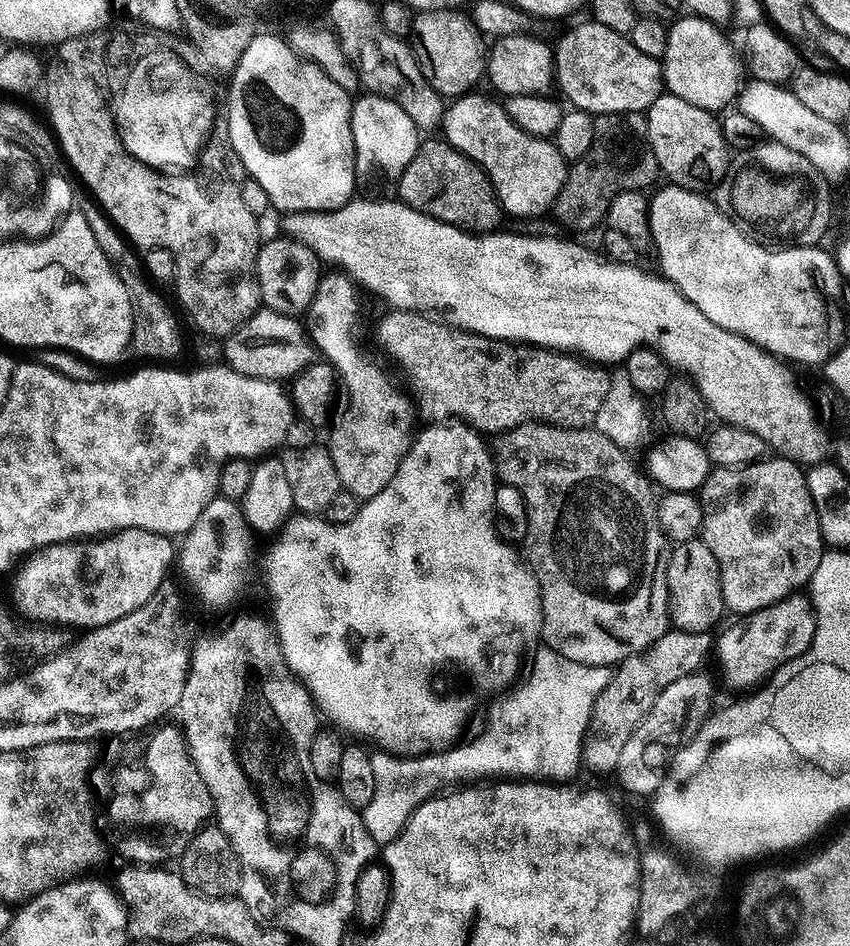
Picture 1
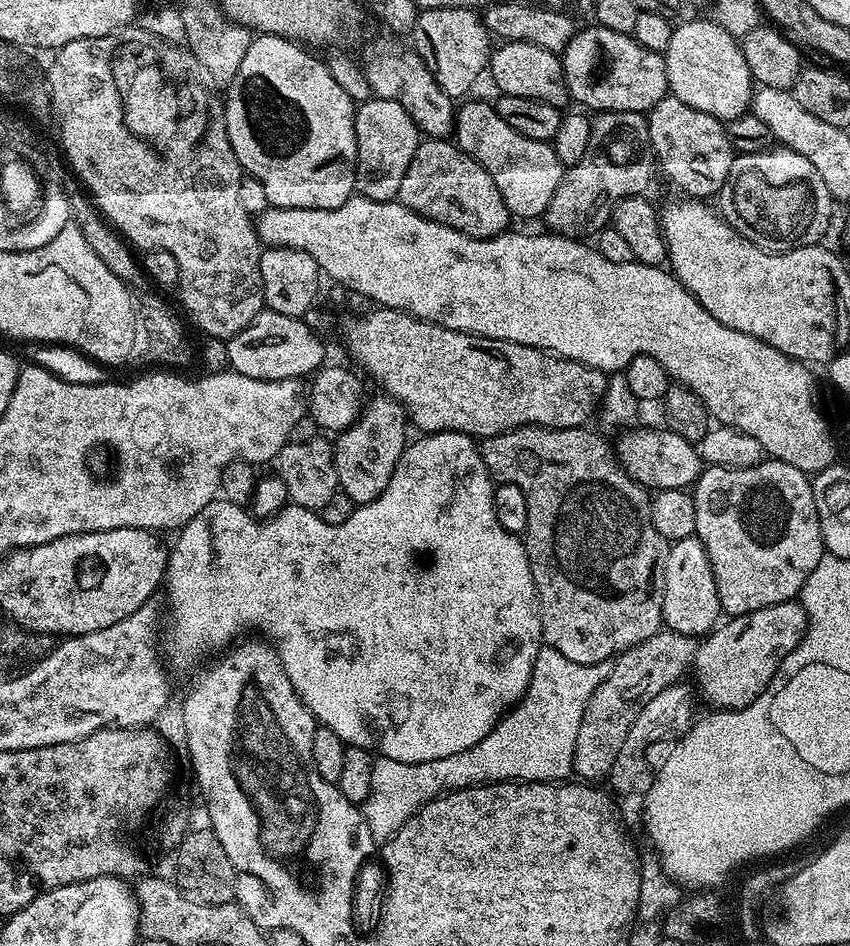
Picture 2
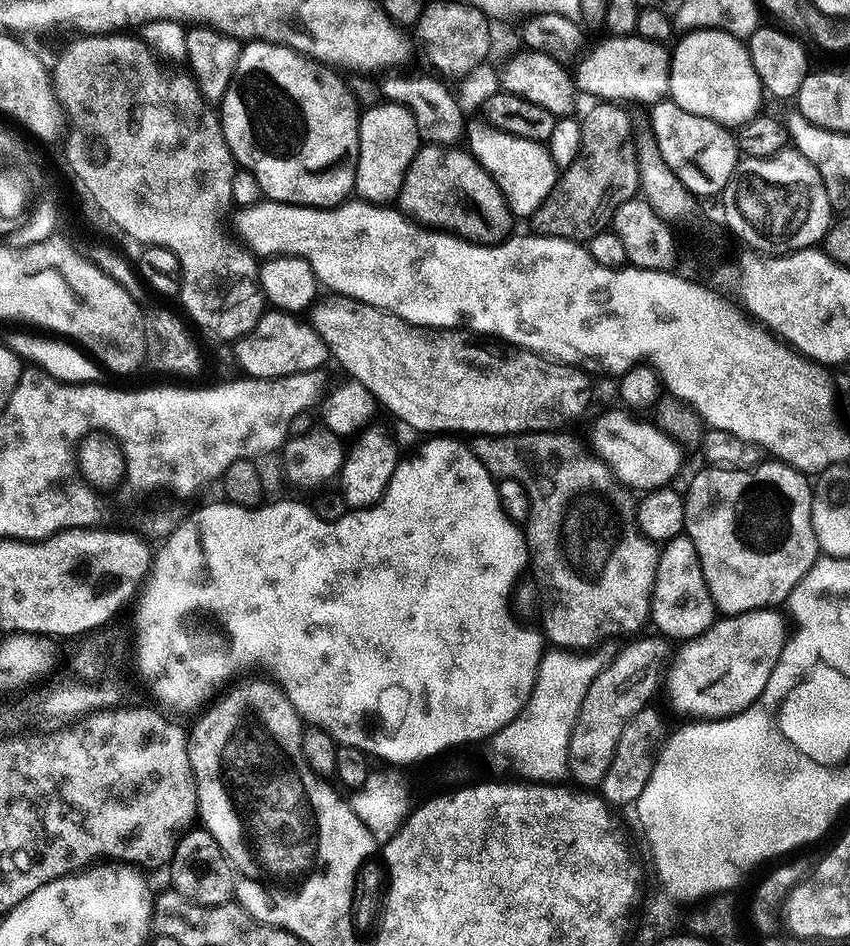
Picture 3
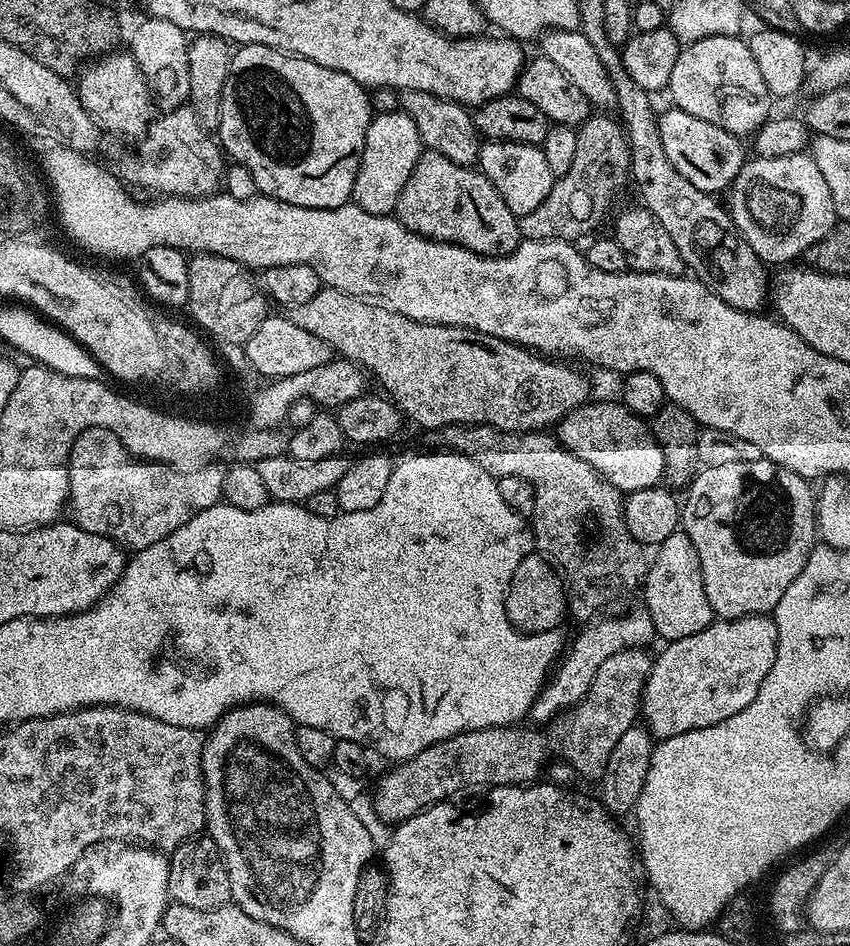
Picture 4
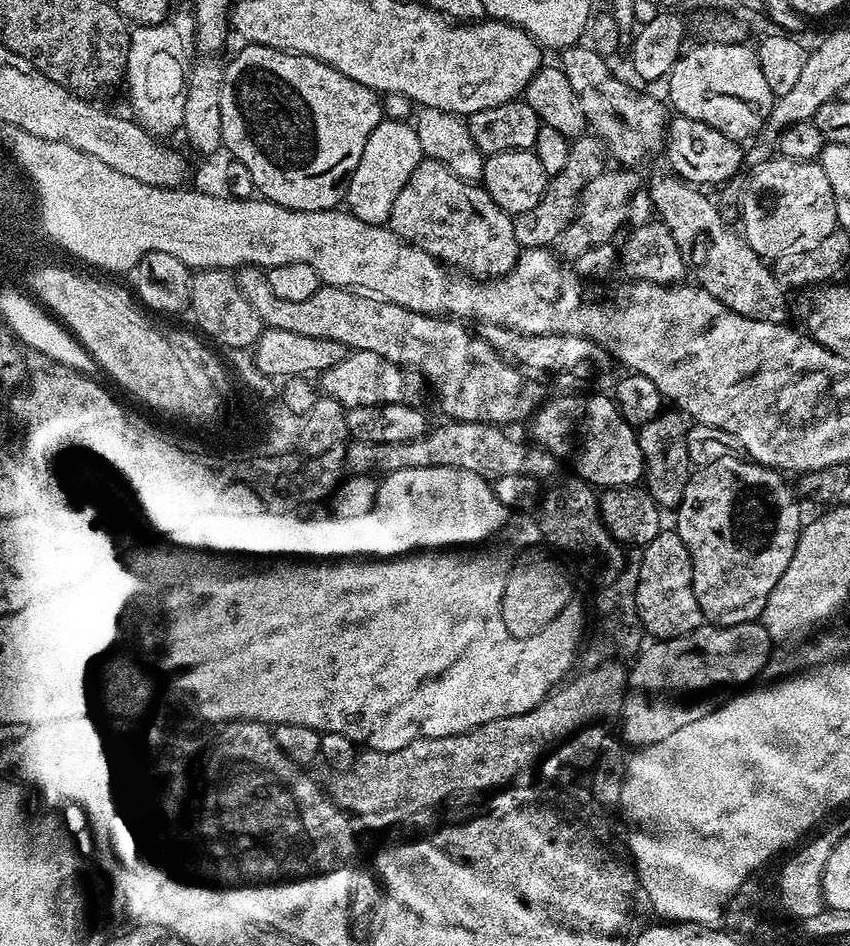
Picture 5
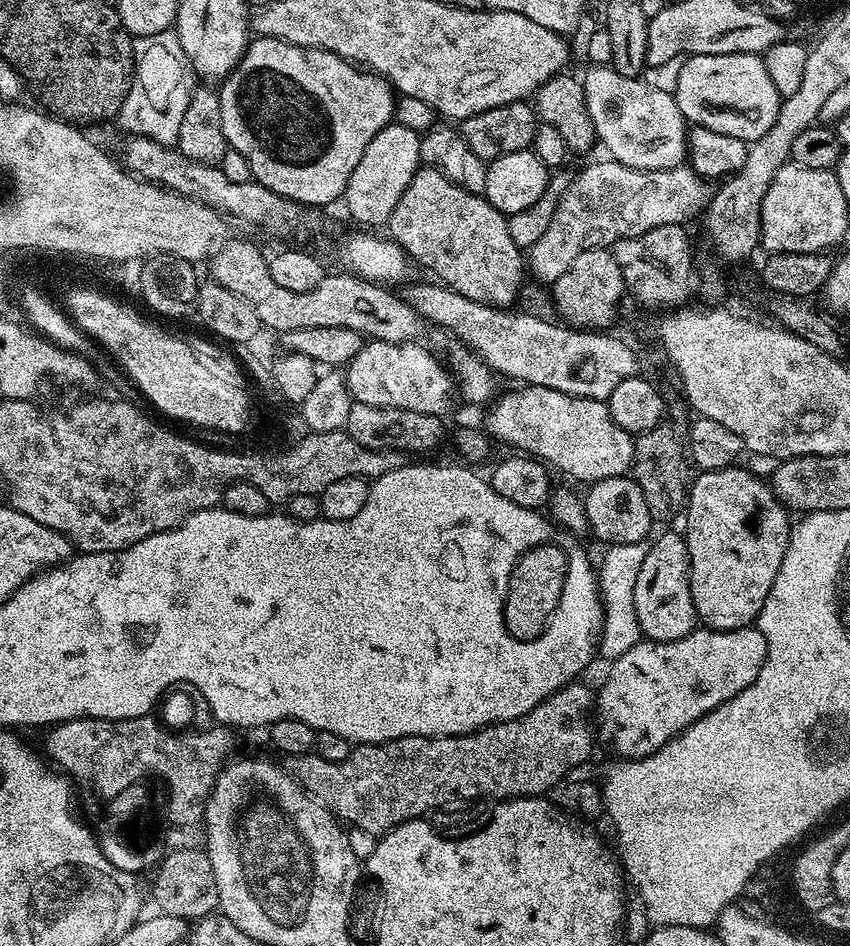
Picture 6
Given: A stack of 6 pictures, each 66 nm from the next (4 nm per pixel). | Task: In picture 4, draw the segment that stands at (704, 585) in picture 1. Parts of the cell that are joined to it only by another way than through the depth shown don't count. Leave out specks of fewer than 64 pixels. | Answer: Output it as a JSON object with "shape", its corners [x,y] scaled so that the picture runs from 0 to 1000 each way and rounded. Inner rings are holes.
{"shape":[[[802,560],[788,564],[778,575],[771,576],[768,586],[760,596],[760,604],[755,614],[758,626],[758,643],[761,654],[772,663],[773,673],[778,678],[789,679],[798,674],[812,674],[812,670],[821,670],[840,659],[840,648],[835,636],[831,632],[831,624],[826,619],[826,603],[821,581],[816,581],[816,573]]]}

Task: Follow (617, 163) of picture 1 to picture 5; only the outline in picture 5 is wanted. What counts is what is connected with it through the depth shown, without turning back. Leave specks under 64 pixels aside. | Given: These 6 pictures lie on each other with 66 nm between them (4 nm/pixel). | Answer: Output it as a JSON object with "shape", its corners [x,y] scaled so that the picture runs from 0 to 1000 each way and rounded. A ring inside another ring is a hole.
{"shape":[[[688,142],[673,148],[671,168],[666,171],[668,178],[661,180],[661,184],[656,184],[652,188],[652,192],[646,193],[644,201],[640,202],[633,214],[633,218],[602,229],[605,252],[609,252],[613,263],[645,262],[653,259],[658,248],[671,239],[673,233],[678,229],[686,199],[701,185],[712,182],[711,163],[713,165],[713,153],[700,142]]]}

